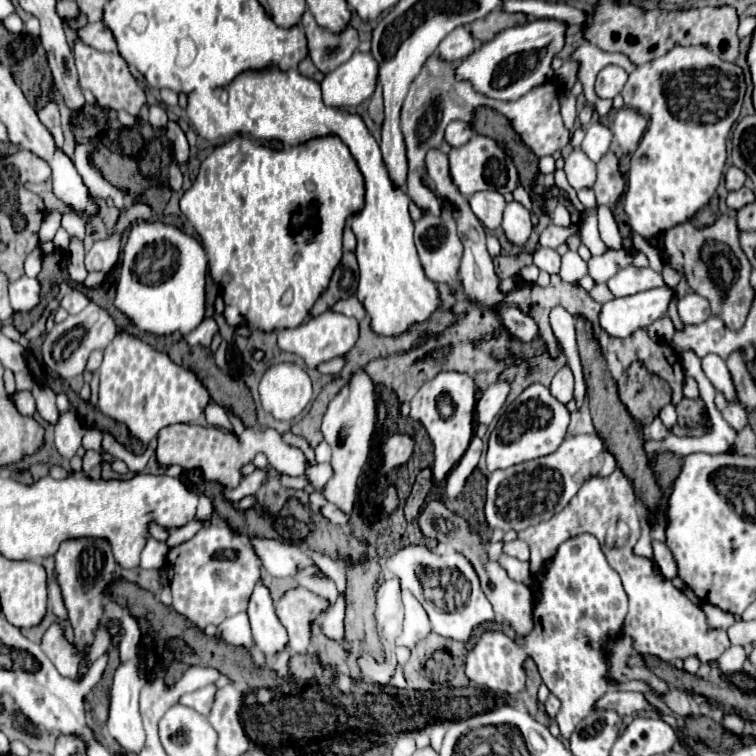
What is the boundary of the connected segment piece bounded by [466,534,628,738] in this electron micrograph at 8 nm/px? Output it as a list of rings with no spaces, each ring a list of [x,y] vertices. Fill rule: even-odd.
[[[578,534],[578,536],[562,542],[560,548],[556,550],[556,554],[546,560],[544,570],[540,570],[538,574],[534,574],[530,570],[530,562],[522,562],[508,554],[502,554],[498,562],[506,568],[506,572],[512,580],[522,582],[524,586],[528,586],[534,592],[534,628],[530,630],[530,634],[516,636],[516,638],[510,638],[498,630],[482,632],[476,646],[466,656],[466,676],[472,682],[490,688],[492,692],[502,692],[502,694],[514,696],[526,688],[524,662],[526,662],[526,658],[532,658],[536,662],[538,672],[540,672],[544,684],[548,686],[548,690],[562,702],[560,712],[558,712],[558,726],[560,726],[562,738],[570,738],[576,724],[594,710],[594,704],[608,690],[606,646],[608,646],[608,642],[622,636],[622,626],[624,626],[624,618],[628,612],[628,596],[622,588],[620,576],[614,568],[610,568],[608,560],[602,552],[602,544],[592,534]]]

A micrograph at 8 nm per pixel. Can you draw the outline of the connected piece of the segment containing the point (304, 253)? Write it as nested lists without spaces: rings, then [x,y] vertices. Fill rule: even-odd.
[[[236,136],[230,142],[218,146],[202,162],[196,182],[192,184],[192,188],[188,192],[184,192],[184,196],[180,200],[182,212],[188,216],[190,224],[194,226],[194,230],[202,238],[202,244],[204,244],[204,250],[206,250],[206,256],[208,256],[210,274],[222,286],[224,302],[236,306],[244,314],[244,318],[248,320],[250,326],[260,328],[260,330],[266,330],[266,332],[270,332],[270,330],[282,330],[282,328],[296,328],[296,326],[300,326],[308,318],[310,308],[314,306],[314,302],[318,300],[318,296],[328,286],[328,282],[332,278],[332,272],[338,266],[340,258],[342,258],[342,228],[344,228],[344,222],[346,222],[348,216],[352,216],[354,212],[358,212],[362,206],[364,206],[364,178],[362,178],[362,174],[360,174],[360,170],[356,166],[356,160],[352,158],[348,146],[338,136],[314,138],[314,140],[308,140],[308,142],[292,148],[292,150],[272,150],[272,148],[266,148],[260,142],[254,142],[254,140],[246,138],[246,136]],[[304,208],[306,210],[316,210],[316,220],[312,222],[312,224],[316,224],[316,232],[296,232],[292,228],[292,216],[294,214],[300,214]]]

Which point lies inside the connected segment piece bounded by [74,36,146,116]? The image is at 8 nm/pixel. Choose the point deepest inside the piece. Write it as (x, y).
(107, 75)

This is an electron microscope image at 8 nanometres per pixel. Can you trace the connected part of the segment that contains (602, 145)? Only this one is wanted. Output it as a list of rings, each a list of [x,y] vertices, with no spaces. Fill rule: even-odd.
[[[596,122],[596,124],[592,124],[592,126],[586,130],[586,138],[584,138],[584,142],[582,142],[580,148],[588,154],[588,158],[590,158],[592,162],[598,162],[598,160],[608,152],[608,148],[610,148],[610,138],[612,138],[610,130],[608,130],[604,124]]]

